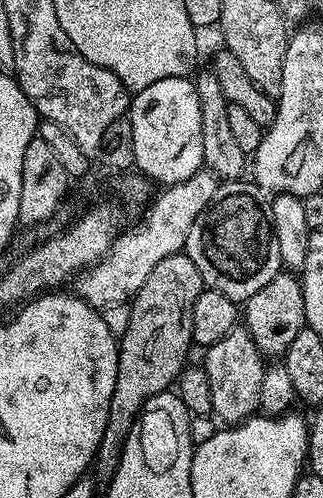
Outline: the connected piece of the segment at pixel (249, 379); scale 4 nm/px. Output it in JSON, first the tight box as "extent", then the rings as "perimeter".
{"extent":[203,327,267,427],"perimeter":[[[235,327],[219,343],[204,350],[203,368],[211,383],[212,416],[218,422],[232,427],[246,421],[260,410],[259,383],[263,379],[267,365],[255,347],[251,335],[244,327]]]}

